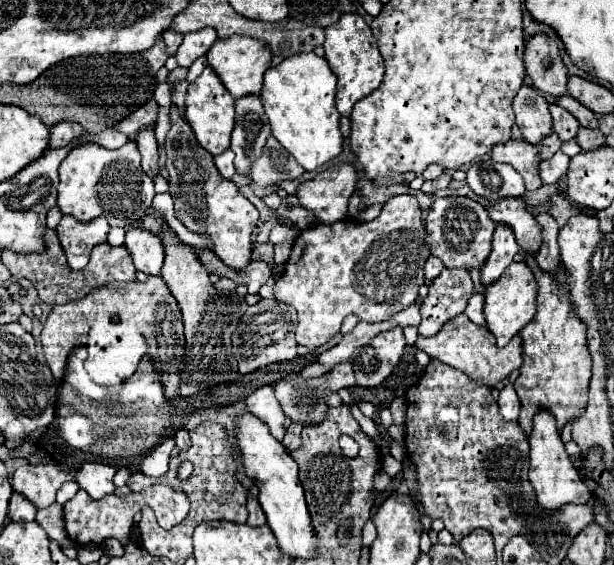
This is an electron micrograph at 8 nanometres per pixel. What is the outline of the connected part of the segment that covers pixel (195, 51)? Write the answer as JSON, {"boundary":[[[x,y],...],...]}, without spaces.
{"boundary":[[[210,27],[194,31],[190,35],[184,35],[184,41],[182,41],[182,45],[180,45],[178,53],[176,53],[178,65],[180,67],[190,67],[198,57],[202,57],[210,49],[210,45],[216,39],[218,39],[218,35]]]}

